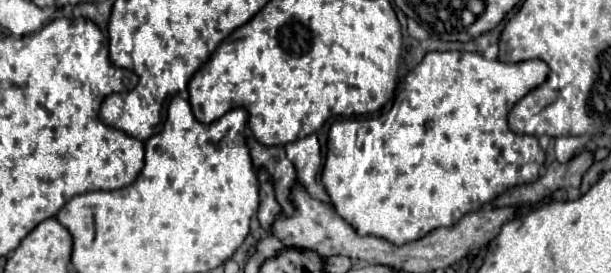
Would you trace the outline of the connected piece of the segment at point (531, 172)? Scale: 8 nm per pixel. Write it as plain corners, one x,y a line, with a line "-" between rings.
490,45
484,55
460,51
428,53
422,63
406,75
388,113
372,119
332,123
322,183
336,213
360,235
376,235
388,239
392,245
404,245
424,237
432,229
454,225
506,189
536,181
544,165
544,151
536,137
512,133
506,125
506,113
510,113
514,103
526,93
542,85
548,73
548,65
540,59
522,63
498,61
498,45

